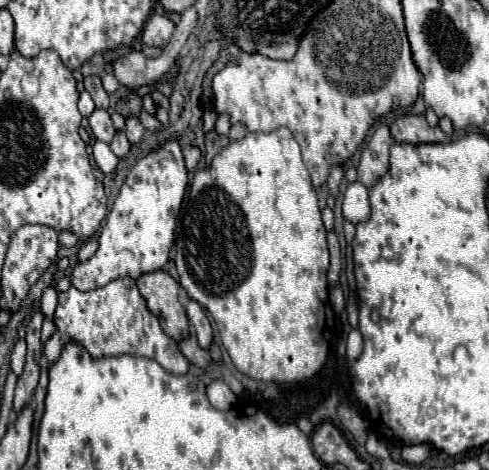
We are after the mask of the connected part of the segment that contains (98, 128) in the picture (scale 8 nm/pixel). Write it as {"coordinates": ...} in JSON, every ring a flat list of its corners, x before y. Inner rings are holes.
{"coordinates":[[95,109,95,111,91,113,91,117,89,117,89,127,91,127,93,135,95,135,99,141,105,141,105,143,109,143,109,141,113,139,113,135,115,135,115,127,113,127,113,123,111,123,111,119,109,119,109,113,103,111,103,109]]}

